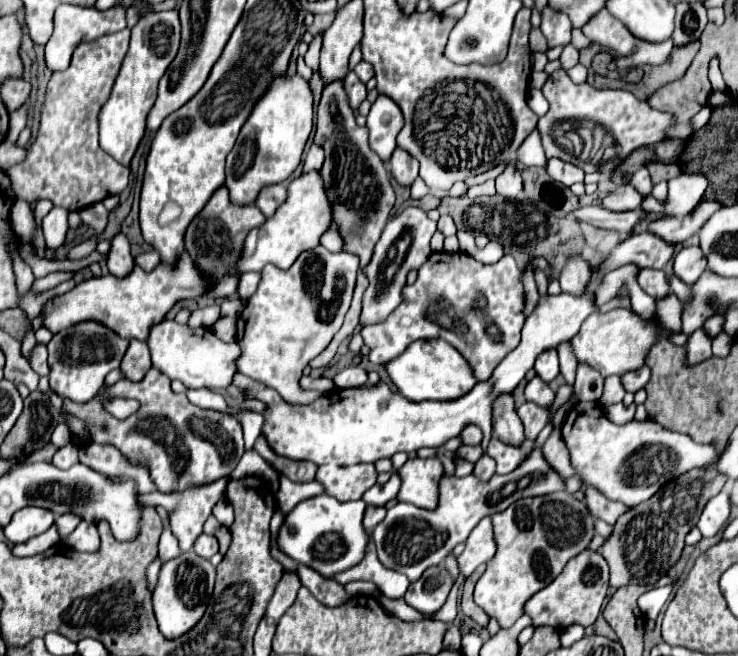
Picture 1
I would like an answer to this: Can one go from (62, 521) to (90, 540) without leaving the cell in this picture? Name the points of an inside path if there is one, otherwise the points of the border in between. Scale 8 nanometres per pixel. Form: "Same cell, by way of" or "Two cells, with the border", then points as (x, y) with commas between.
Two cells, with the border (66, 544), (67, 539), (71, 536), (71, 533), (77, 528), (77, 526), (80, 524), (82, 520)

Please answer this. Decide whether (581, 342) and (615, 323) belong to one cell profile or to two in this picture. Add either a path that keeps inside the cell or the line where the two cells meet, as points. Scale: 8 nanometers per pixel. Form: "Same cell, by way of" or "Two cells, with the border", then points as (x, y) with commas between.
Same cell, by way of (598, 333)

